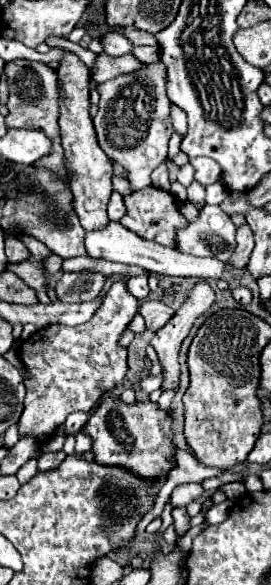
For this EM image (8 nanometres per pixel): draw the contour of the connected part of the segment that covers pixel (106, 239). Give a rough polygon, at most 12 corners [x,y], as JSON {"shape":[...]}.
{"shape":[[119,222],[85,234],[85,254],[167,276],[219,280],[217,258],[145,242]]}

